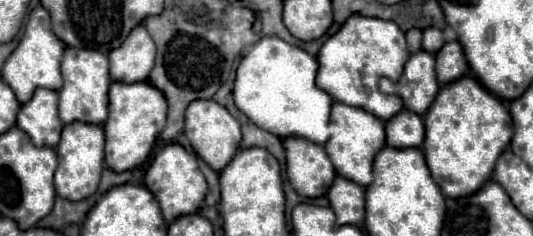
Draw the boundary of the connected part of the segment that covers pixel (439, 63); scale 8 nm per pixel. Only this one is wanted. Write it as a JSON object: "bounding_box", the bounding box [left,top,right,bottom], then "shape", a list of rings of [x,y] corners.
{"bounding_box":[436,41,468,85],"shape":[[[458,41],[446,43],[436,53],[436,75],[438,75],[440,85],[452,83],[452,81],[468,75],[468,61],[466,61]]]}

